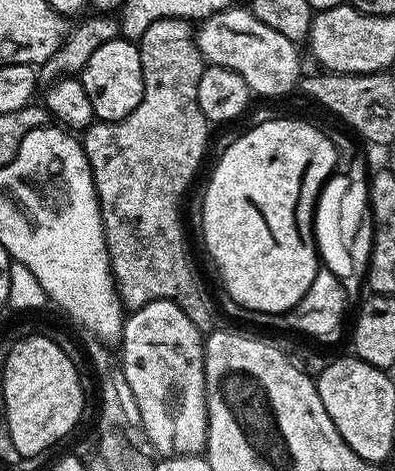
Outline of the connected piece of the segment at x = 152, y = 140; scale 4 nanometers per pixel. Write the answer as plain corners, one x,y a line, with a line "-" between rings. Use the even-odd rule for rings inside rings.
166,18
149,24
149,28
145,28
145,32
137,40
139,55
141,56
141,72
143,73
143,99
141,104
137,104
137,108
133,108
133,112
129,112
129,116
125,116
119,122
96,121
82,131
81,141
97,188
107,251
111,257
111,274
115,278
116,286
119,287
119,298
122,300
124,307
128,311
133,311
141,309
142,306
150,302
169,300
177,303
182,310
187,311
189,320
193,320
193,324
200,332
210,332
217,326
217,322
215,322
215,302
211,299
211,294
207,291
207,286
203,283
203,278
199,275
194,260
187,256
187,234
183,231
183,214
179,211
179,205
183,202
183,193
190,188
191,181
194,180
195,173
198,172
199,165
202,164
203,157
207,154
209,123
207,117
201,112
201,104
197,104
197,84
201,84
201,72
205,68
205,63
199,45
195,42
196,33
196,27
185,18

